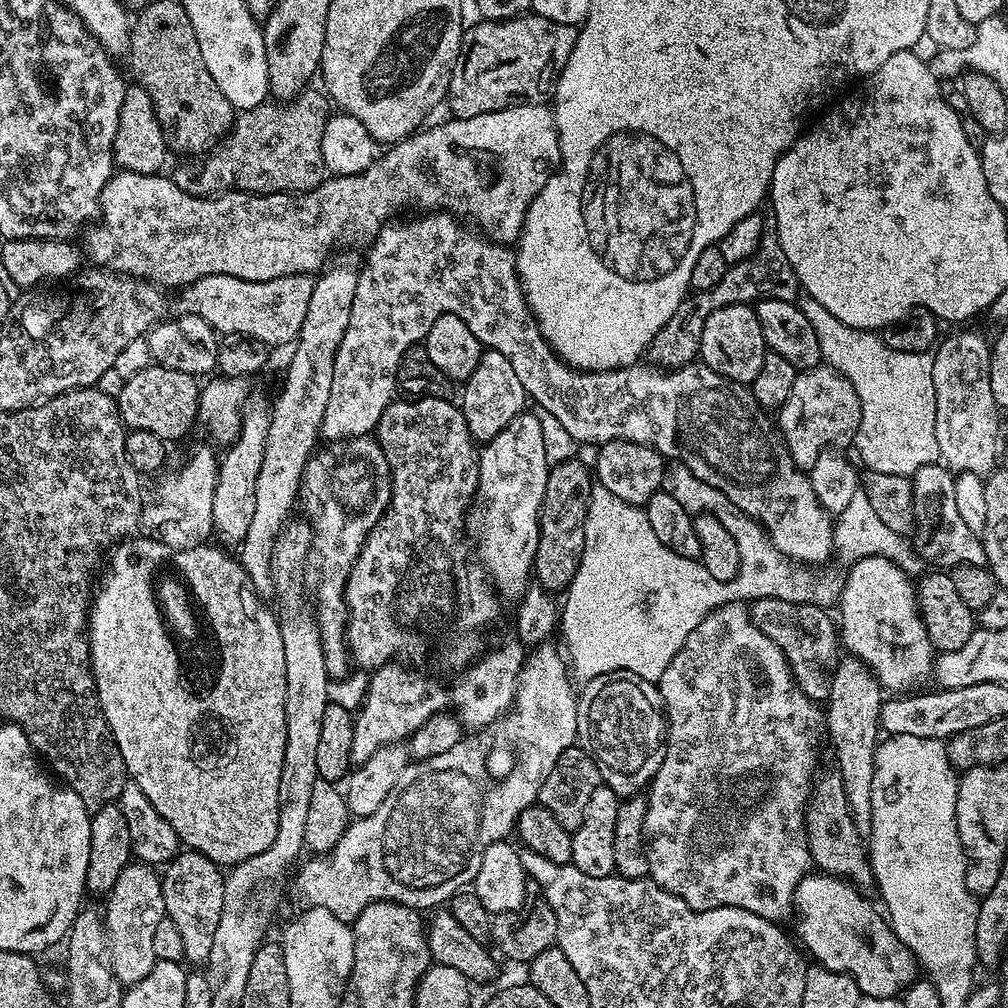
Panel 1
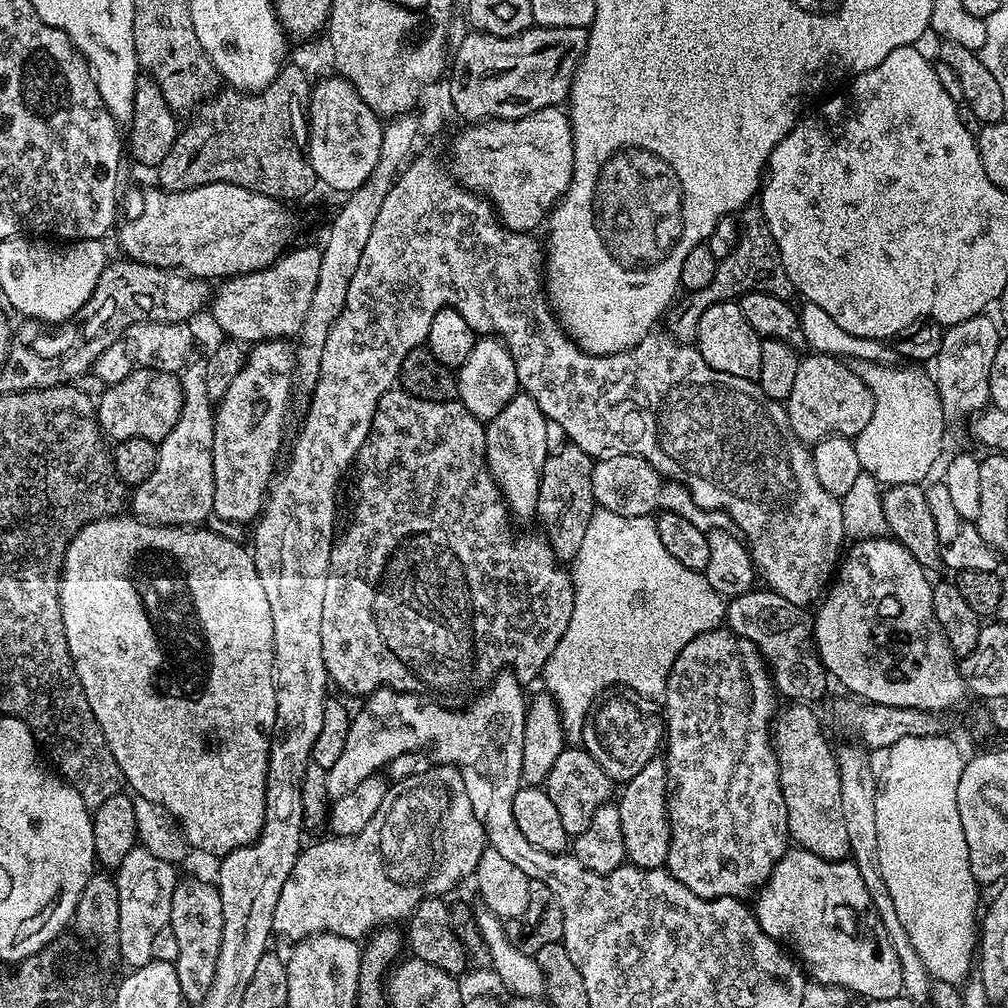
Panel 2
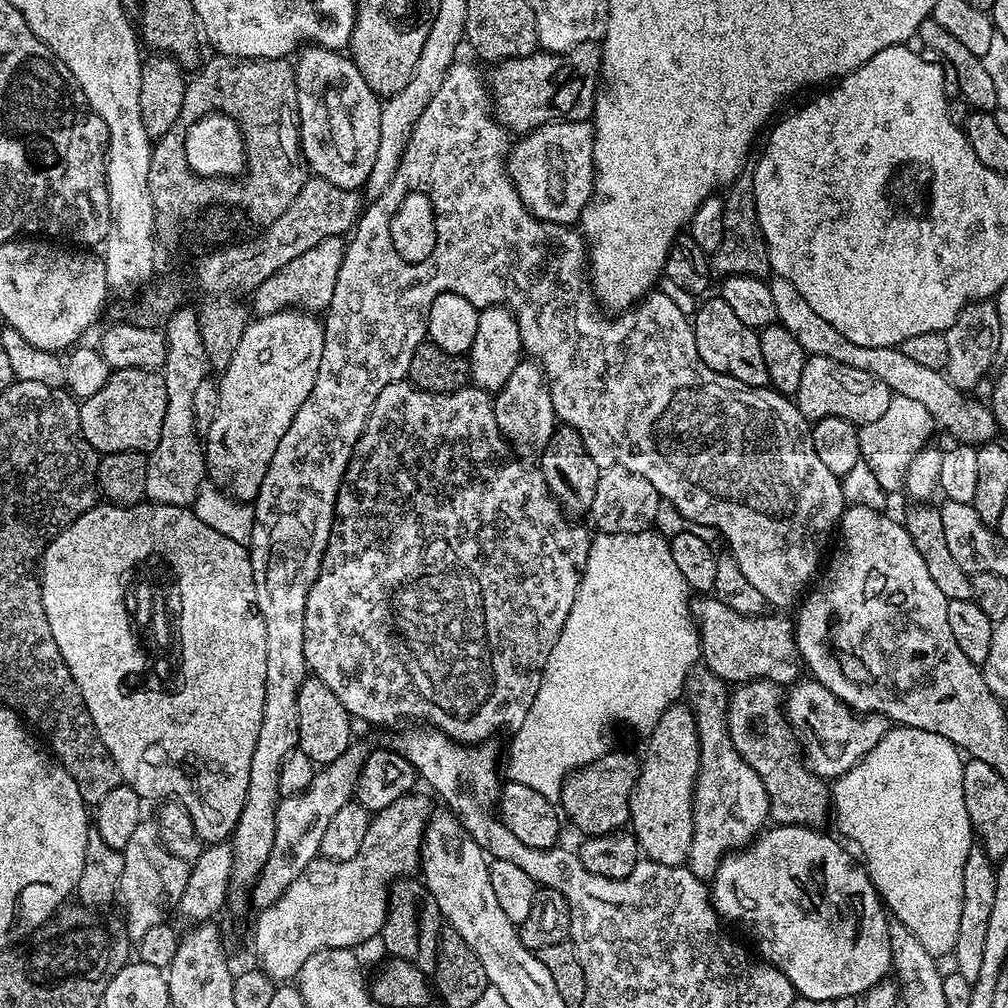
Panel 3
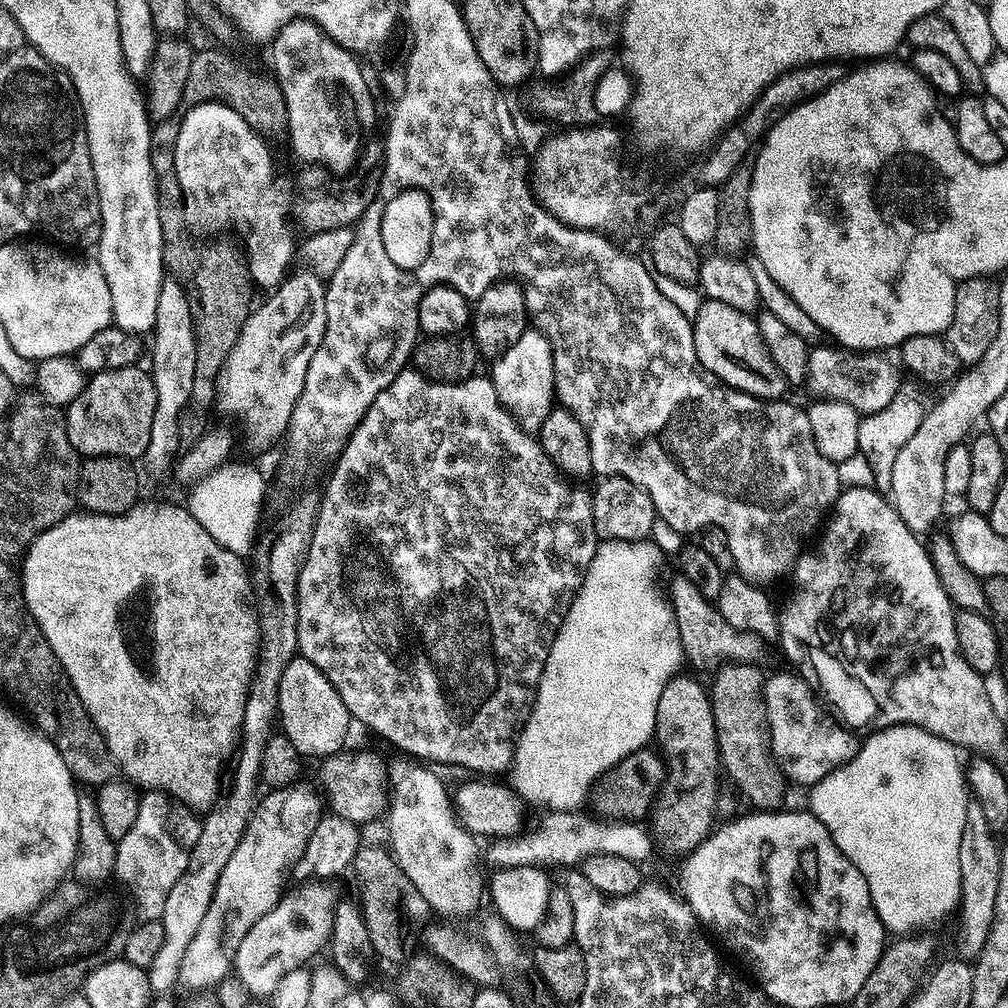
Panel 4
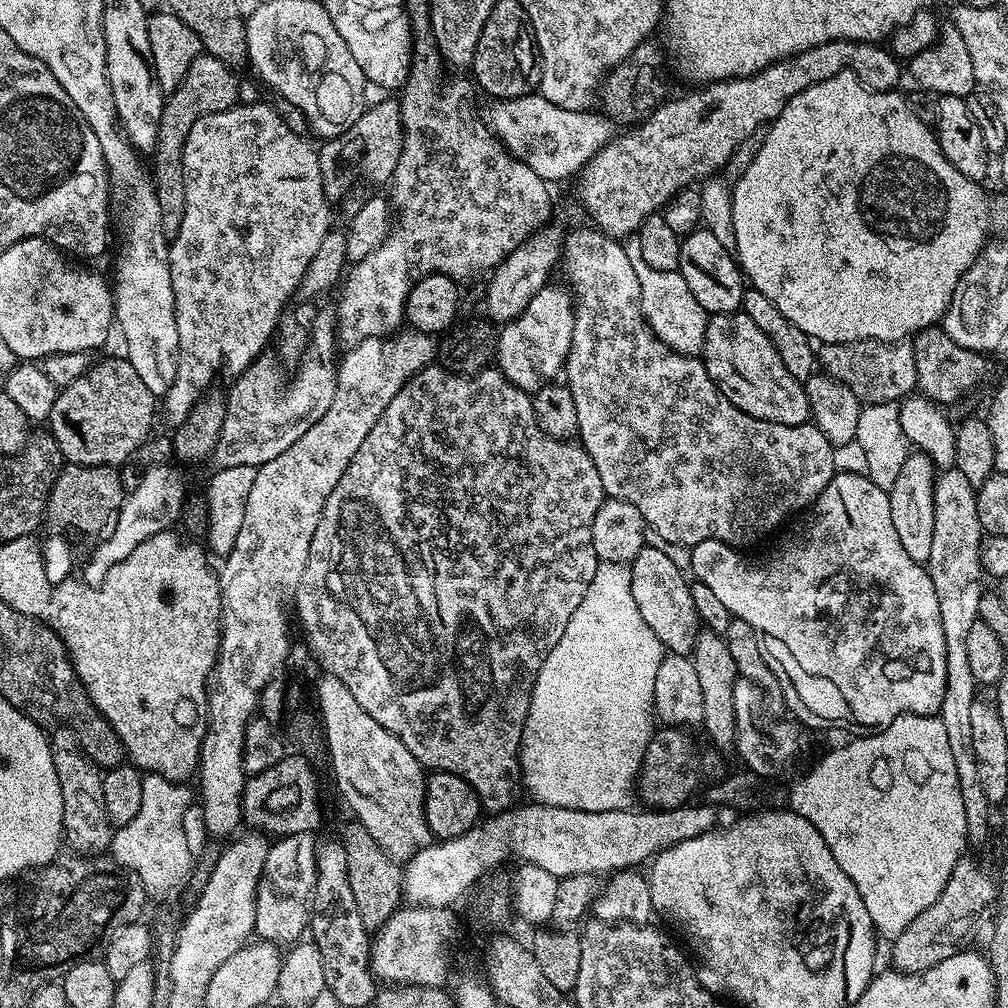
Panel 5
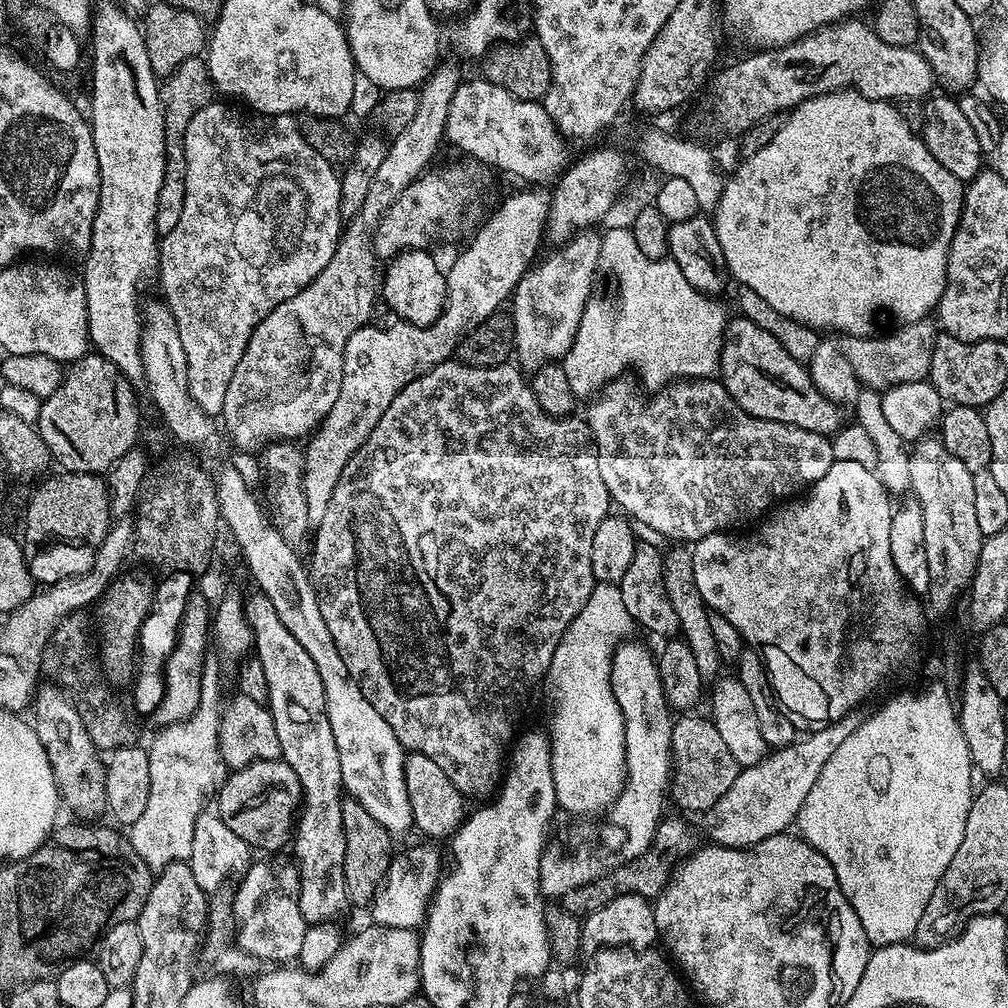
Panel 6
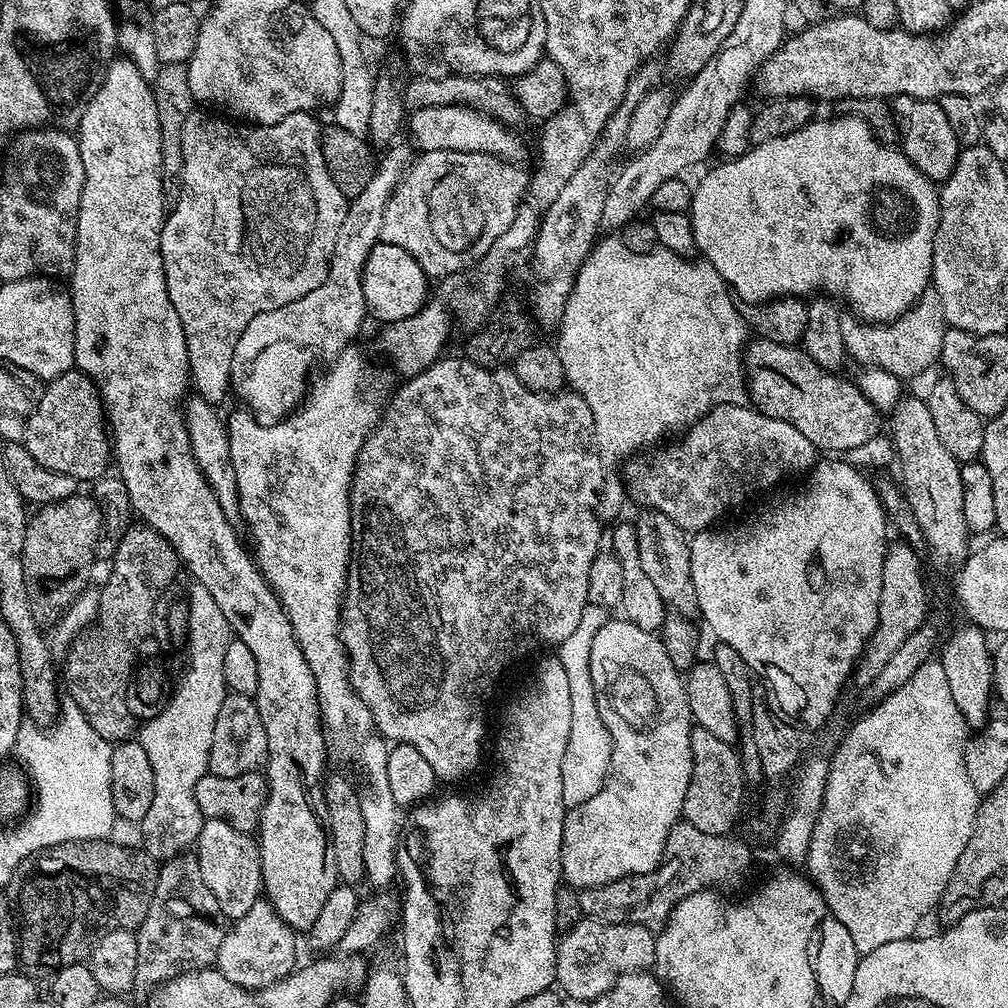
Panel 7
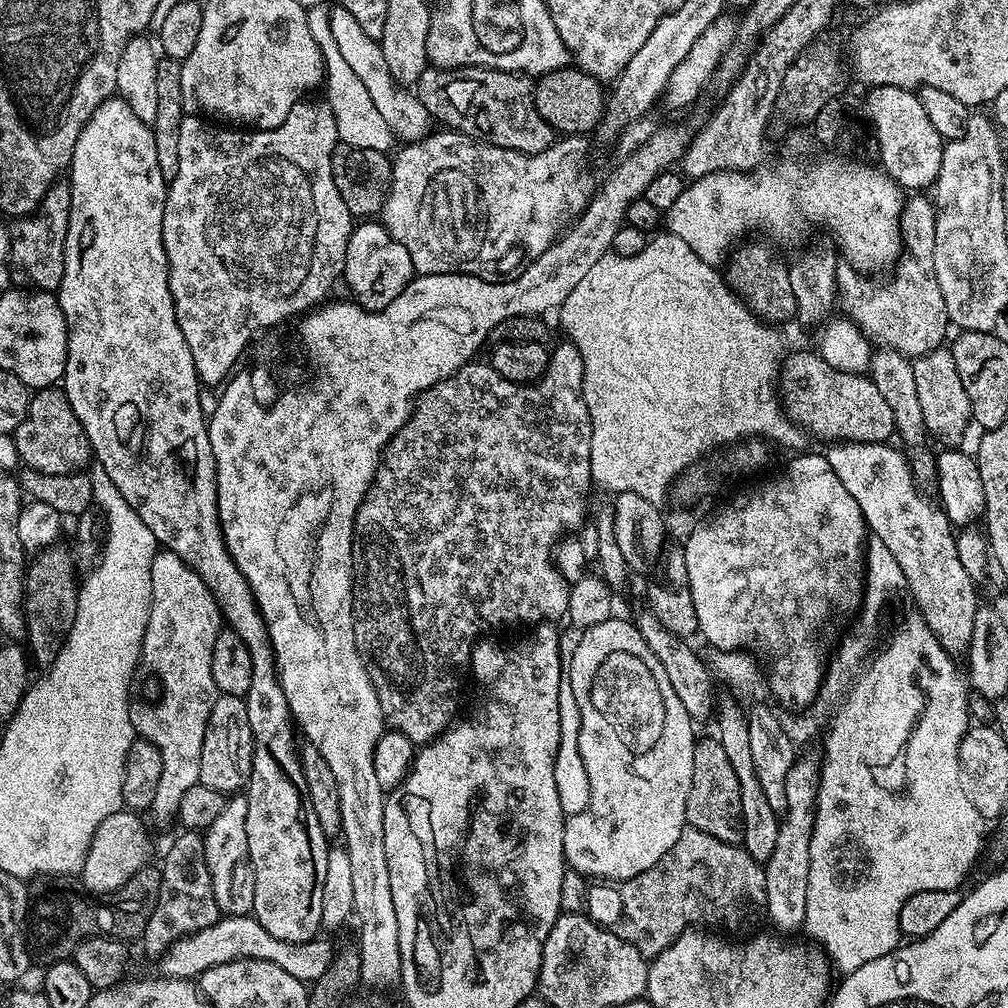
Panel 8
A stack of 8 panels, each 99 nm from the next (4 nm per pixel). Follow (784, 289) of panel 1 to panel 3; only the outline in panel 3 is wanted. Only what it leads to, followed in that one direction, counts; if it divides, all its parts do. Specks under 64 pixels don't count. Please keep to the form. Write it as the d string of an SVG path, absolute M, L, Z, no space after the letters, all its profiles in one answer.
M745 166L738 178L723 193L724 209L722 210L722 242L718 250L711 253L710 264L717 277L726 276L759 276L767 277L770 272L768 247L762 234L762 226L758 222L758 210L754 202L754 174L752 168Z

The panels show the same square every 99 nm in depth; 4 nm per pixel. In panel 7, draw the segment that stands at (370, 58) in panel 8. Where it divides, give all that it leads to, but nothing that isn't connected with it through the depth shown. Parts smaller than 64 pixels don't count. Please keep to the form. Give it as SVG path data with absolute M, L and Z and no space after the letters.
M464 105L417 108L409 115L409 130L421 151L444 149L447 152L488 153L509 163L521 163L526 156L523 140L514 133L517 131L484 112Z

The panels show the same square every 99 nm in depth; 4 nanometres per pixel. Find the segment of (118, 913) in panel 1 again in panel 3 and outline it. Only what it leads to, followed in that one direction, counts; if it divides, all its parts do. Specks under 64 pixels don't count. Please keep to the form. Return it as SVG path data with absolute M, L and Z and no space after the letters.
M145 818L135 827L130 842L122 849L124 865L120 879L119 899L124 899L124 917L122 923L128 930L128 939L138 942L146 930L165 923L169 919L168 911L175 909L180 895L186 888L189 861L178 858L162 846L155 819Z

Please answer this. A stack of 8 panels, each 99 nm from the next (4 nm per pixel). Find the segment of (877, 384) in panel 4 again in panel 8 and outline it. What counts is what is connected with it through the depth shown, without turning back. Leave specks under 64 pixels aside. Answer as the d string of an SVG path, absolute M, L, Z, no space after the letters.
M912 194L905 199L900 215L900 237L904 247L885 284L879 284L876 281L879 279L859 272L849 264L840 262L836 265L836 295L839 307L844 307L843 315L880 348L889 348L909 358L941 347L945 343L944 335L950 329L946 301L942 298L942 289L934 274L936 206L924 196L927 195Z

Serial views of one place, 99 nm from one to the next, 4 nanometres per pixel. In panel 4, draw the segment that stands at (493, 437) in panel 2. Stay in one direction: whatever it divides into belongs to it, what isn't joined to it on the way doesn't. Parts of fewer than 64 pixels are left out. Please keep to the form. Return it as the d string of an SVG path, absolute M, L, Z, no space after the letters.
M539 330L523 332L491 361L490 379L502 406L527 432L539 433L546 414L554 407L554 358L550 342Z

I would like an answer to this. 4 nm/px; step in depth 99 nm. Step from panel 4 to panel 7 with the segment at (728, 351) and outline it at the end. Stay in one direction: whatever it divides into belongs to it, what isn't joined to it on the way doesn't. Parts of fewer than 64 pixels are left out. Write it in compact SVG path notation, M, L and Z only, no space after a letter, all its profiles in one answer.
M753 339L744 350L744 375L748 386L751 407L770 418L790 422L797 430L802 430L816 449L824 454L845 454L848 450L881 435L882 413L871 404L870 398L851 379L843 380L843 375L827 372L803 347L779 344L769 340Z

